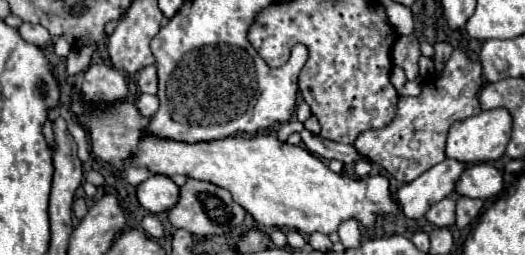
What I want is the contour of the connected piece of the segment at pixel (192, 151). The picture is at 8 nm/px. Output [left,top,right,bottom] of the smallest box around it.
[70,90,396,234]

